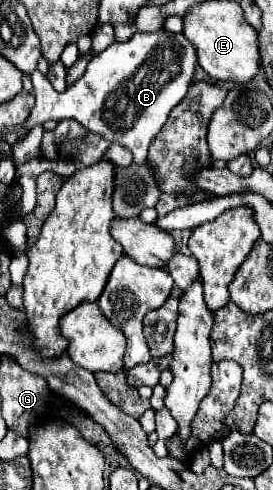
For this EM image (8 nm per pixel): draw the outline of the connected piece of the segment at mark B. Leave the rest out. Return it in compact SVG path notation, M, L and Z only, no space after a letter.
M166 30L136 32L128 42L114 42L102 54L94 56L88 62L86 74L64 92L56 92L48 78L34 70L32 84L36 104L22 128L30 132L46 120L60 122L74 118L88 132L128 148L136 164L146 164L148 146L162 130L170 110L188 94L196 64L196 48L184 34Z

